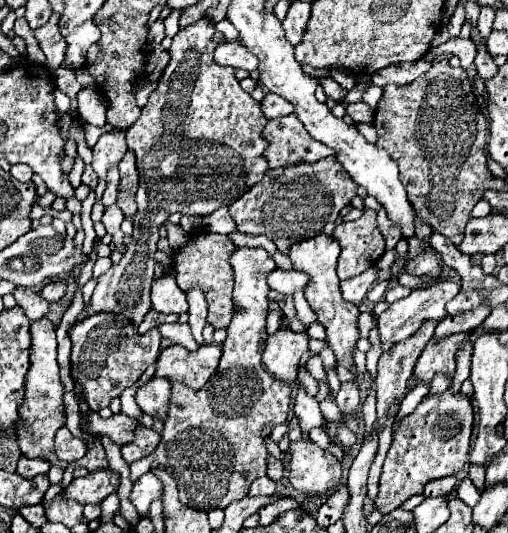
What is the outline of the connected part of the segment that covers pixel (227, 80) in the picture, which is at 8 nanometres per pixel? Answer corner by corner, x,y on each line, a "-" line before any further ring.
201,18
199,22
195,22
195,24
191,24
191,26
183,28
183,30
179,30
179,32
175,34
175,38
173,38
173,42
171,42
171,48
169,48
171,60
169,60
169,64
167,64
167,68
165,68
165,72
163,72
163,76
161,76
157,88
151,92
149,104
141,110
139,120
135,120
133,126
127,128
127,146
129,146
129,148
135,152
135,156
137,156
137,170
139,170
139,178
141,178
141,182
139,182
139,192
137,192
137,206
139,206
139,210
137,210
137,214
133,216
133,228
135,228
135,230
133,230
133,242
127,246
127,250
125,250
121,262
119,262
117,266
111,266
103,276
99,276
97,288
95,288
95,292
93,292
93,296
91,296
89,308
85,308
85,310
79,314
77,320
83,320
83,318
87,318
87,316
91,316
91,314
97,314
97,312
115,312
115,314
123,314
123,316
131,318
131,320
135,322
135,326
137,326
137,324
143,320
143,316
151,310
149,290
151,290
153,268
155,268
155,258
153,258
153,254
157,252
159,226
169,218
169,214
181,212
181,214
189,214
189,216
207,216
207,214
215,212
215,210
221,208
221,206
229,206
231,202
235,202
235,198
241,198
241,194
245,194
247,190
251,190
251,186
255,186
255,184
263,178
263,174
267,172
267,168
269,168
269,166
267,166
267,158
263,158
263,150
267,150
267,138
263,138
263,126
267,126
267,118
263,116
259,102
255,102
253,96
247,94
247,92
243,92
243,88
239,86
239,80
235,78
235,68
219,66
219,64
213,60
213,52
215,52
215,48
217,48
217,42
213,40
215,32
217,32
217,30
213,28
213,22
207,20
207,18

